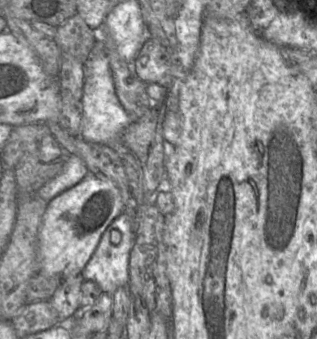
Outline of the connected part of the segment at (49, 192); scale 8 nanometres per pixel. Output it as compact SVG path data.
M69 155L61 172L46 182L37 195L45 201L53 198L79 183L87 174L83 160L76 155Z

